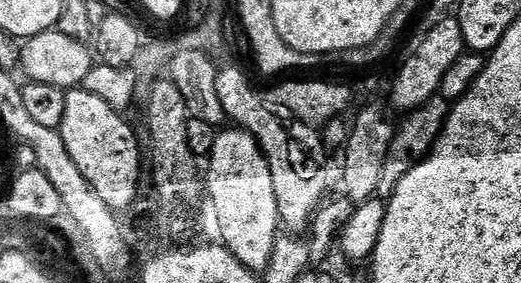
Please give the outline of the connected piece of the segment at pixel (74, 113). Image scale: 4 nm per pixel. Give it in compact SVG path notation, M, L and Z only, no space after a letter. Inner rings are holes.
M84 87L69 89L66 92L64 102L64 116L60 127L64 145L67 147L68 155L76 164L77 170L87 180L88 186L99 195L115 213L124 211L130 207L133 200L137 198L137 178L144 171L142 156L138 153L138 140L130 129L130 124L121 111L113 109L108 102L98 98L96 94L89 93Z

